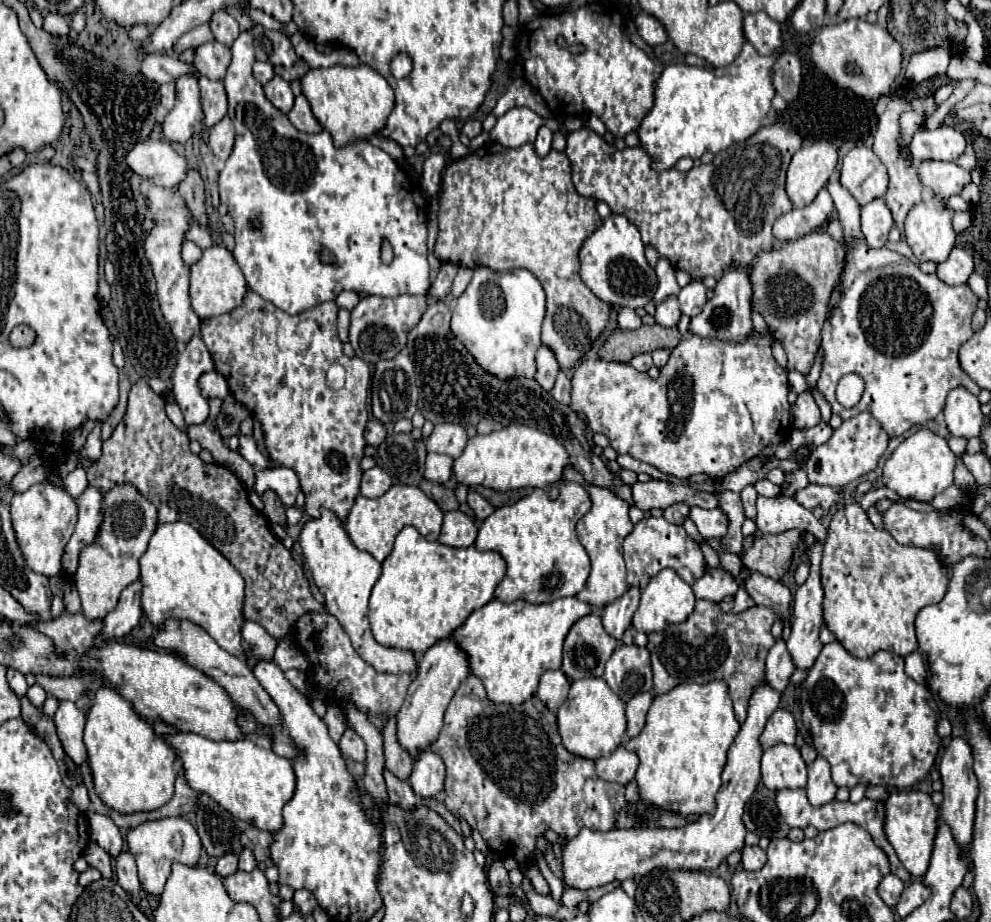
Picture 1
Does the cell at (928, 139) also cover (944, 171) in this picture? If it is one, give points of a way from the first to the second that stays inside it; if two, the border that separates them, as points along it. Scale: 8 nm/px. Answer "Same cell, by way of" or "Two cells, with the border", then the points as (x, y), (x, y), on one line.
Two cells, with the border (917, 164), (923, 161), (932, 160), (946, 162), (954, 161)

